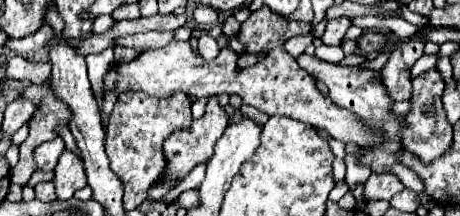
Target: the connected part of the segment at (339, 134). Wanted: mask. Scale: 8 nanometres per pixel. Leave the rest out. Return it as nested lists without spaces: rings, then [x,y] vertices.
[[[173,40],[165,48],[141,52],[133,62],[119,64],[117,70],[109,70],[109,74],[105,76],[105,90],[115,90],[117,94],[125,90],[143,90],[153,96],[169,96],[175,90],[181,90],[191,98],[237,94],[241,96],[243,104],[255,106],[269,116],[277,114],[301,120],[309,126],[327,130],[333,138],[345,144],[355,144],[363,150],[385,142],[381,130],[367,126],[365,122],[361,122],[361,118],[357,118],[357,114],[337,106],[331,98],[323,96],[317,90],[313,78],[303,68],[299,68],[297,60],[289,56],[283,48],[273,48],[263,62],[237,72],[237,54],[231,48],[223,48],[217,58],[207,62],[193,52],[189,42]]]

